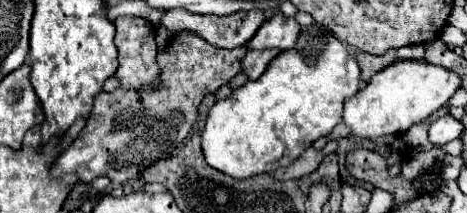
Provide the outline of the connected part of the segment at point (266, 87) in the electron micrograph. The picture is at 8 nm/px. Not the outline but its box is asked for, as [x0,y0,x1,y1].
[202,23,360,179]

